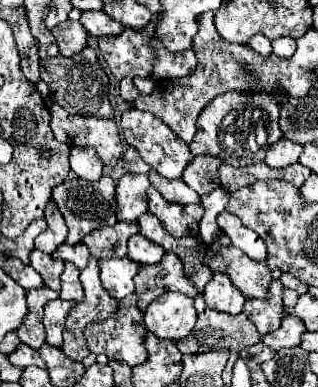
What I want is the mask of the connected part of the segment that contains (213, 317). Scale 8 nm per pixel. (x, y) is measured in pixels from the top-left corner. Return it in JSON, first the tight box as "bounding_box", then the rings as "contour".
{"bounding_box":[177,295,261,369],"contour":[[[197,295],[195,297],[195,307],[197,307],[197,325],[195,329],[181,341],[177,341],[177,347],[181,353],[205,353],[205,351],[211,351],[211,349],[229,349],[229,361],[227,361],[227,367],[233,369],[233,363],[235,359],[239,357],[239,351],[249,347],[249,345],[255,345],[261,337],[255,329],[255,325],[251,325],[251,321],[247,319],[245,313],[239,313],[239,315],[225,315],[225,313],[219,313],[219,311],[213,311],[205,305],[203,301],[203,295]]]}

